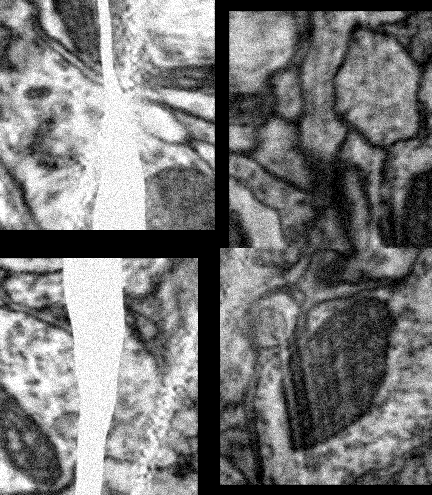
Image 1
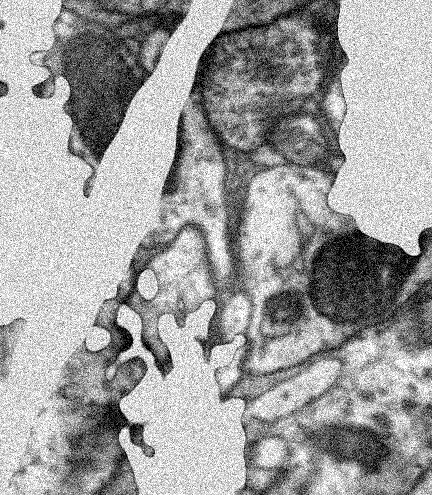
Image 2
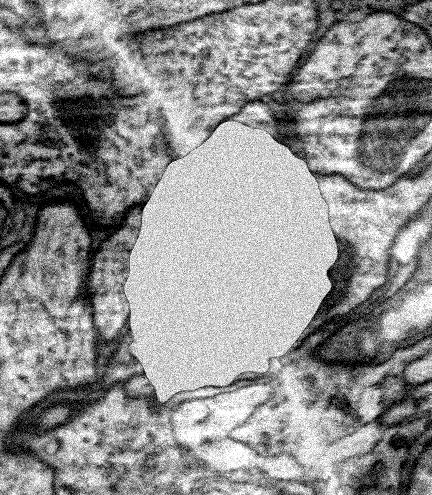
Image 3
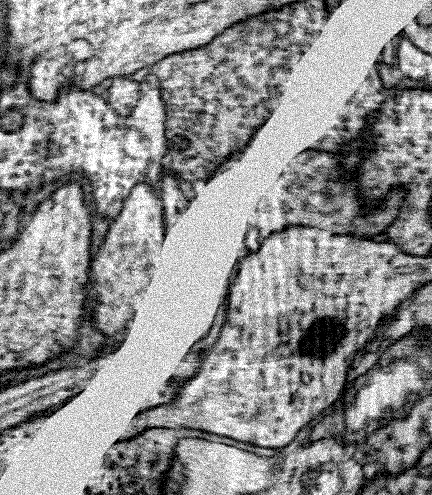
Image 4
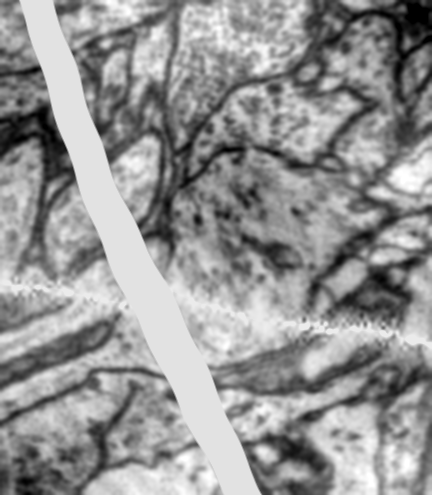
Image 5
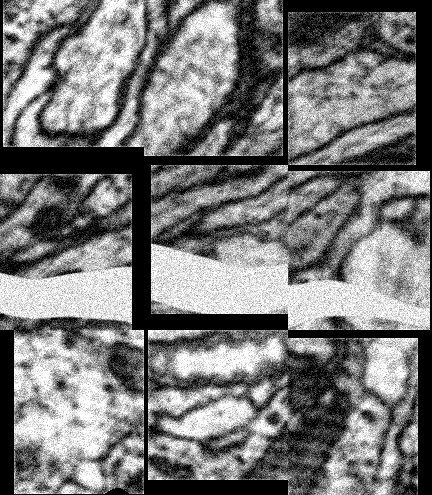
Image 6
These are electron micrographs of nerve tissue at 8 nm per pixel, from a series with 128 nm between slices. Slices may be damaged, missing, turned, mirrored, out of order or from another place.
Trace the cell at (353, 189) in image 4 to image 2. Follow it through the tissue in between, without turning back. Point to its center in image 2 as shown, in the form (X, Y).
(300, 140)

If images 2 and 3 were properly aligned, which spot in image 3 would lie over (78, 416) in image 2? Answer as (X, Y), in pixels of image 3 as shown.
(36, 426)

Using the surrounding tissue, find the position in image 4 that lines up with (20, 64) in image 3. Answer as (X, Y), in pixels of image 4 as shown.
(31, 76)

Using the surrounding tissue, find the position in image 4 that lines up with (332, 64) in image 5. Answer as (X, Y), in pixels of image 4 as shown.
(404, 141)

